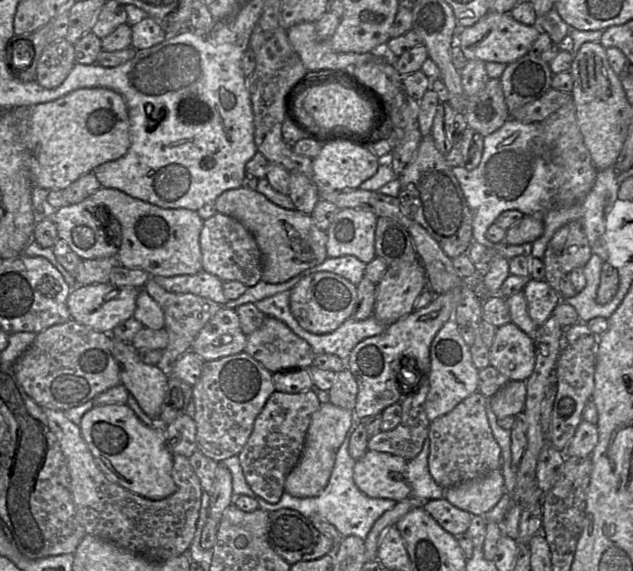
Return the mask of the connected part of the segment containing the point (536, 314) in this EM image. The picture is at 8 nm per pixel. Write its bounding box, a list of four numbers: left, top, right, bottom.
[523,278,562,326]

